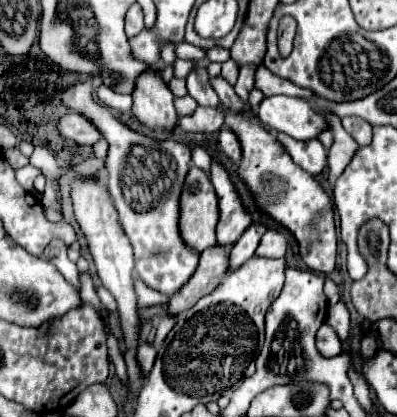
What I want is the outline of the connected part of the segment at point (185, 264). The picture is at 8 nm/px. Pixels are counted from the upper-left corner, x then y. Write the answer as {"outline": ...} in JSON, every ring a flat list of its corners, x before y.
{"outline":[[77,83,63,91,63,103,69,109,89,117,109,141,109,155,105,159,109,173,109,193,115,199,125,235,131,241,137,277,159,293,175,293,175,289,181,289,189,281,199,263,199,255,183,245,177,229,179,193,183,187,183,177,189,169,191,149,171,139,155,141,131,131,127,125,119,123,107,107,93,101,93,89,87,83]]}

